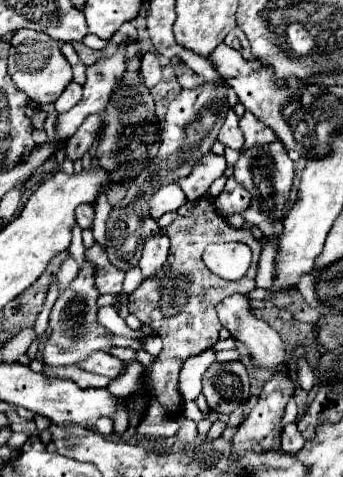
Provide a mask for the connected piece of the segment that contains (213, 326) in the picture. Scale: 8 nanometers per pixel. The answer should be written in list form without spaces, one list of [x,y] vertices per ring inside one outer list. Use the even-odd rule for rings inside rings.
[[[201,198],[199,204],[193,208],[189,216],[177,216],[167,226],[167,236],[171,240],[169,258],[161,270],[149,282],[141,282],[137,290],[129,296],[129,312],[135,314],[143,324],[151,326],[159,332],[163,338],[163,350],[155,358],[155,362],[145,370],[143,382],[151,386],[153,396],[167,408],[171,416],[177,416],[181,412],[183,400],[179,394],[179,370],[181,364],[195,354],[201,354],[203,350],[213,348],[213,344],[219,340],[221,324],[217,320],[215,304],[231,294],[247,294],[255,288],[255,272],[257,272],[257,260],[261,252],[261,242],[253,236],[249,228],[233,228],[229,222],[215,210],[213,200]],[[213,242],[243,242],[253,250],[253,260],[247,270],[247,274],[241,280],[227,282],[213,274],[205,262],[203,262],[203,250],[205,246]]]

